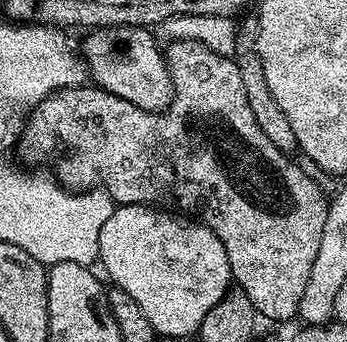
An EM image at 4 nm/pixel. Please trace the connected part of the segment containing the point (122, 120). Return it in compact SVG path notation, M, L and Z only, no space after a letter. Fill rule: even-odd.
M173 40L168 44L170 46L169 50L167 46L167 61L169 72L173 76L175 91L173 105L168 112L156 114L150 110L144 110L111 92L102 90L96 84L68 86L66 90L55 90L48 94L33 109L27 119L25 129L21 132L19 151L21 150L22 156L29 162L45 162L52 154L65 150L65 155L57 162L55 177L62 186L70 191L88 192L94 188L103 188L106 194L112 196L114 203L122 206L172 208L185 216L199 216L203 225L211 228L215 236L219 236L227 252L227 260L231 264L233 282L247 296L247 300L251 300L258 315L262 319L270 318L273 322L285 322L288 318L296 319L303 288L307 288L307 280L311 276L311 264L315 264L315 256L319 256L319 240L323 240L323 224L326 223L330 199L326 191L321 190L319 184L315 184L315 180L311 180L311 176L307 176L307 172L303 172L303 168L290 155L284 154L282 150L275 148L275 144L271 144L271 140L267 140L263 128L259 128L259 124L255 121L255 112L251 112L243 88L243 76L239 76L239 68L232 57L216 54L211 48L204 46L200 40Z

